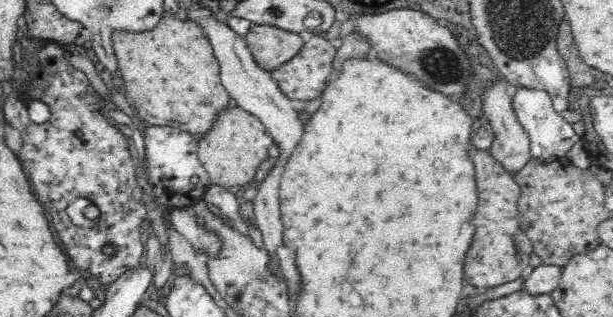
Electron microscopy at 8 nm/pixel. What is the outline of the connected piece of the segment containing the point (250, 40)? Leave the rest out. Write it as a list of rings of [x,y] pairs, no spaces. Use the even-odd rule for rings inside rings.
[[[255,26],[244,39],[258,66],[271,72],[301,52],[307,35],[274,26]]]

